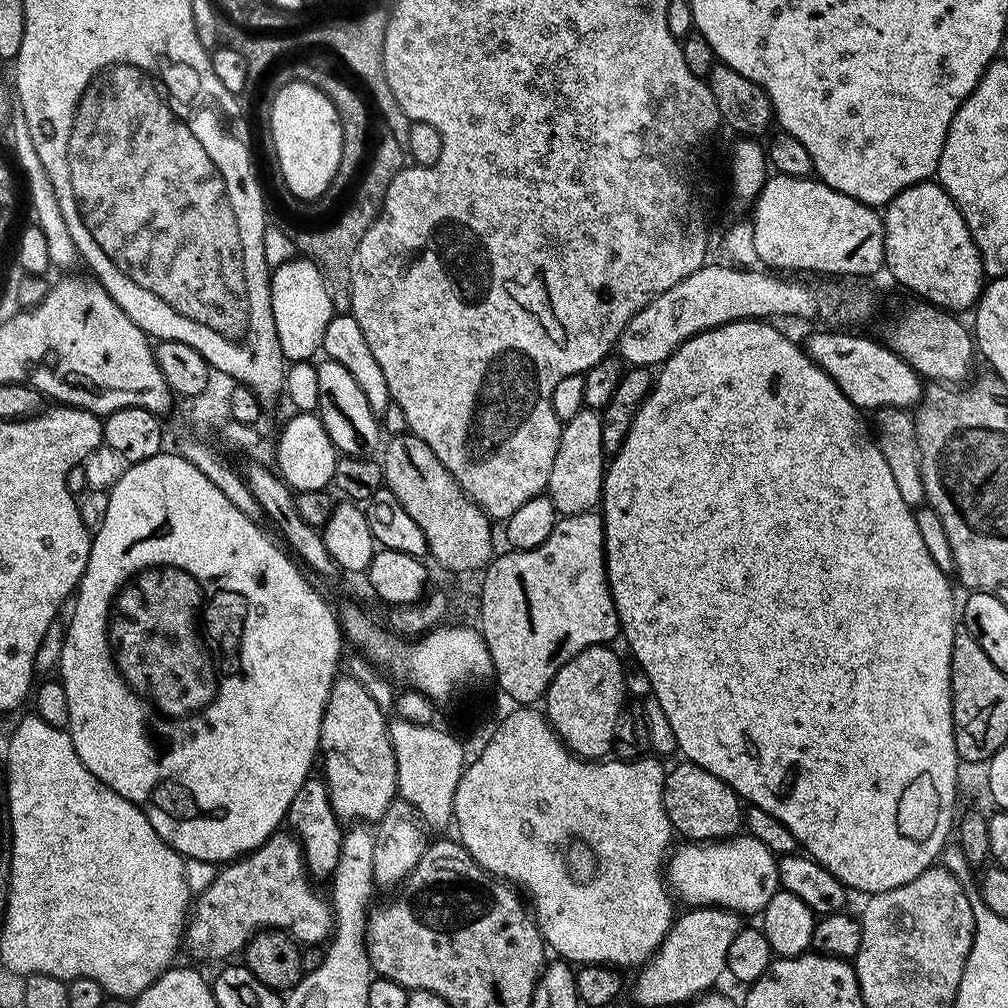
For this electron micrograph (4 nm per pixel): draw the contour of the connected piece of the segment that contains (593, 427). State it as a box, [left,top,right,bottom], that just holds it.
[546,407,606,517]

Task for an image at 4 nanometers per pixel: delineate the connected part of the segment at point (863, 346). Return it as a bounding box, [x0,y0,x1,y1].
[806,332,922,410]

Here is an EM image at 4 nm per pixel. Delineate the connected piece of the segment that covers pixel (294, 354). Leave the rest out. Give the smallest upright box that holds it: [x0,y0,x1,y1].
[270,258,334,361]

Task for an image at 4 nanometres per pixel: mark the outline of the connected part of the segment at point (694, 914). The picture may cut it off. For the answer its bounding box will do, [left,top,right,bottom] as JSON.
[638,907,738,1006]

